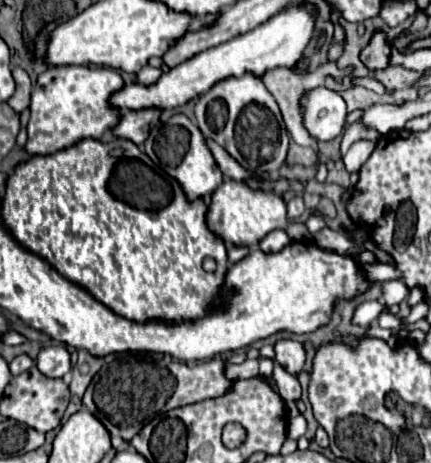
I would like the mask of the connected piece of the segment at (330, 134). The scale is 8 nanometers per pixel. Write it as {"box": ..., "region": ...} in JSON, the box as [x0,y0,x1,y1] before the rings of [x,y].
{"box":[300,86,348,142],"region":[[[326,86],[306,90],[304,96],[300,98],[300,106],[304,110],[302,116],[304,128],[312,138],[330,142],[342,132],[348,110],[346,110],[346,102],[338,92]]]}

